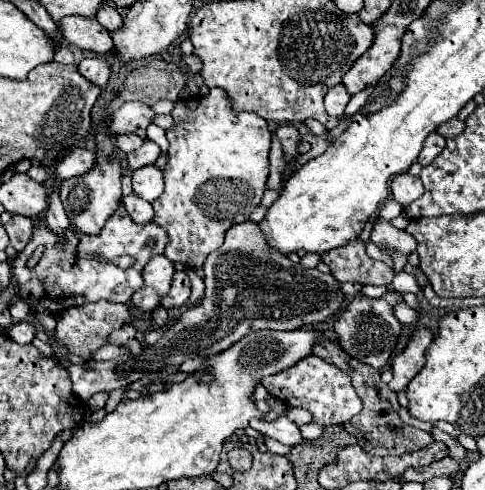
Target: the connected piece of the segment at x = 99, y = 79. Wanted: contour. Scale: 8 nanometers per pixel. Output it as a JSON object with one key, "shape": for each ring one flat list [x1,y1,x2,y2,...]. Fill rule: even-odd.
{"shape":[[93,57,93,59,83,59,79,63,79,71,83,73,83,77,93,81,95,85,105,87,111,75,111,65,103,57]]}

